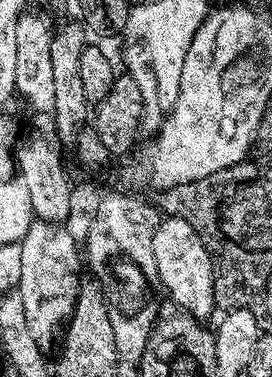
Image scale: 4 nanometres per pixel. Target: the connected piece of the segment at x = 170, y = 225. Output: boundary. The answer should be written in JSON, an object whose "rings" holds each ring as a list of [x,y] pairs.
{"rings":[[[164,216],[153,235],[153,259],[157,259],[159,285],[167,288],[167,297],[185,312],[206,319],[216,312],[214,301],[214,267],[209,251],[197,232],[183,218]]]}

